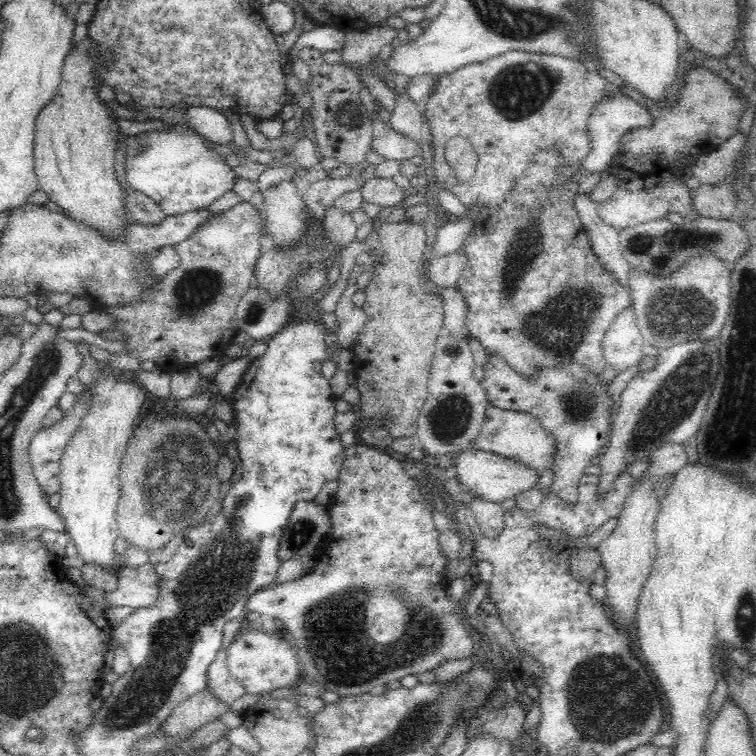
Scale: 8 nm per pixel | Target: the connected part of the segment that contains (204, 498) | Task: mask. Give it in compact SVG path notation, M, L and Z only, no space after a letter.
M166 413L166 416L152 414L144 418L133 430L126 452L121 458L121 494L116 510L119 536L136 548L158 555L167 542L185 527L193 526L204 519L207 511L219 496L222 480L217 477L216 465L231 437L220 435L216 426L209 423L206 428L200 425L200 418L185 414Z

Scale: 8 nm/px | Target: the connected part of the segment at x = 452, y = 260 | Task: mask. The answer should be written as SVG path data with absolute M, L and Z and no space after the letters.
M462 248L449 256L433 257L427 268L427 274L430 282L440 286L442 289L457 286L462 272L468 264L466 255L462 253Z

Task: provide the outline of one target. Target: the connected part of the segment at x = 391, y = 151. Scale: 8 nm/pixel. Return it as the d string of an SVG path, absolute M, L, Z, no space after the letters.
M372 120L373 137L371 149L385 160L405 160L421 156L422 142L406 138L396 132L389 123L382 120Z

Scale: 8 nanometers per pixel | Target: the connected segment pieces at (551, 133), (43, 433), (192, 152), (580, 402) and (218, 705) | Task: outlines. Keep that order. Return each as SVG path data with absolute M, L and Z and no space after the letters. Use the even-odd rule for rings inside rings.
M509 50L494 58L476 64L466 65L450 74L438 76L436 88L422 106L423 118L429 125L433 161L429 165L430 176L439 182L441 190L455 194L464 205L485 202L496 209L512 190L515 179L528 168L538 150L557 148L567 162L580 162L590 152L588 139L588 116L594 102L602 98L606 78L598 71L590 72L582 60L564 58L560 55L528 53L521 50ZM456 136L462 136L472 144L478 155L477 169L470 180L459 182L450 175L449 163L445 161L445 146Z
M84 386L84 390L80 394L80 397L75 400L72 408L68 410L68 412L65 412L58 422L52 424L52 426L48 426L48 428L40 428L40 430L36 431L36 434L31 438L29 446L31 467L38 486L45 494L49 494L49 496L59 492L60 456L62 456L64 448L66 448L68 442L70 442L72 434L74 434L76 428L80 426L80 422L82 422L84 414L88 412L88 408L90 408L90 397L88 397L88 393L86 393L86 388Z
M176 122L171 129L127 135L126 182L130 188L152 198L154 205L166 216L179 215L205 208L225 192L232 190L238 180L232 167L226 165L216 150L210 149L207 138L185 122Z
M494 354L483 366L486 374L480 381L480 385L488 393L488 403L502 410L515 410L532 415L538 420L540 426L554 437L555 454L551 466L554 477L549 488L551 492L556 493L564 502L569 502L569 504L576 502L580 477L584 474L584 470L591 465L592 458L602 455L604 452L609 439L610 421L616 412L616 405L607 395L608 384L612 381L604 383L600 375L592 373L588 367L576 365L575 362L572 363L560 367L539 369L534 379L524 379L522 375L508 366L505 358L499 354Z
M204 688L178 705L161 728L164 733L170 734L170 737L180 738L220 719L228 712L230 704L221 702L209 688Z

